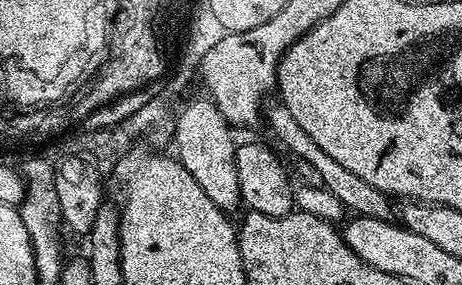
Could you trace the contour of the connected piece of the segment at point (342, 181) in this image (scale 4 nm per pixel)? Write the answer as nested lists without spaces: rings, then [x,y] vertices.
[[[274,100],[274,102],[271,102],[269,101],[266,106],[266,122],[268,118],[268,126],[272,129],[273,136],[294,157],[301,158],[320,177],[317,178],[319,185],[323,186],[325,190],[334,192],[334,196],[338,196],[338,200],[342,200],[345,211],[363,218],[393,221],[394,206],[389,195],[378,192],[378,188],[374,188],[372,184],[366,184],[366,180],[361,180],[358,176],[354,176],[354,172],[342,168],[342,164],[338,164],[338,160],[326,156],[326,152],[322,152],[322,148],[318,148],[318,144],[314,144],[314,140],[310,140],[310,136],[306,136],[306,132],[302,132],[298,120],[294,120],[294,116],[290,116],[290,112],[284,107],[282,101]]]

